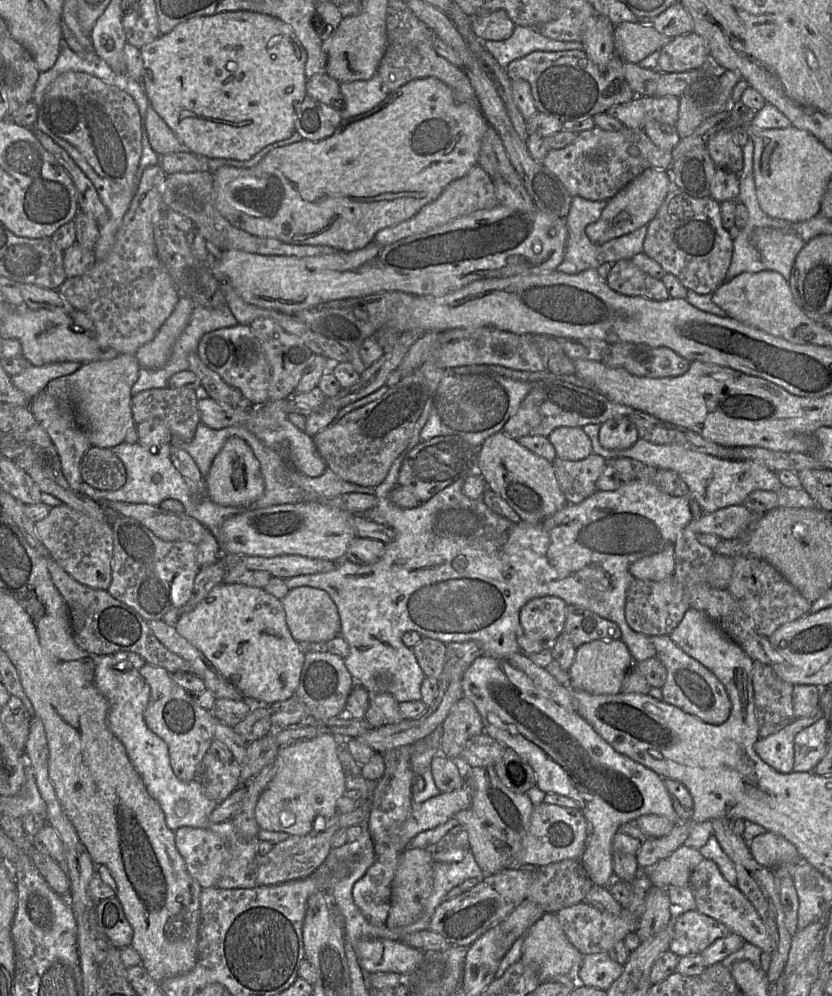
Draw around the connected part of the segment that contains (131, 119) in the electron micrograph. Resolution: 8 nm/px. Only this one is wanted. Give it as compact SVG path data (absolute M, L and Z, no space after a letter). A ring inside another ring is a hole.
M68 71L47 87L38 108L50 131L75 146L100 176L135 191L142 139L139 109L128 93L88 73Z

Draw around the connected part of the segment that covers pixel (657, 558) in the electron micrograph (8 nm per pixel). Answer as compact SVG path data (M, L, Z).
M669 545L662 551L643 557L629 567L636 579L662 581L673 575L675 568L675 545Z

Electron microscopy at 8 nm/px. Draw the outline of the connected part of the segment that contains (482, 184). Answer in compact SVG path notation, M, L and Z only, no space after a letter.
M477 164L466 175L450 183L441 195L423 207L417 214L397 225L378 231L372 242L389 245L403 238L421 234L454 219L472 214L476 211L494 208L498 205L495 188L491 177Z

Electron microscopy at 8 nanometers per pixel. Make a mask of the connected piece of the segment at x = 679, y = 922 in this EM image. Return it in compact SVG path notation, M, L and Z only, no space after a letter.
M696 909L676 913L672 925L674 934L669 951L678 957L701 954L715 940L731 933L727 926Z

